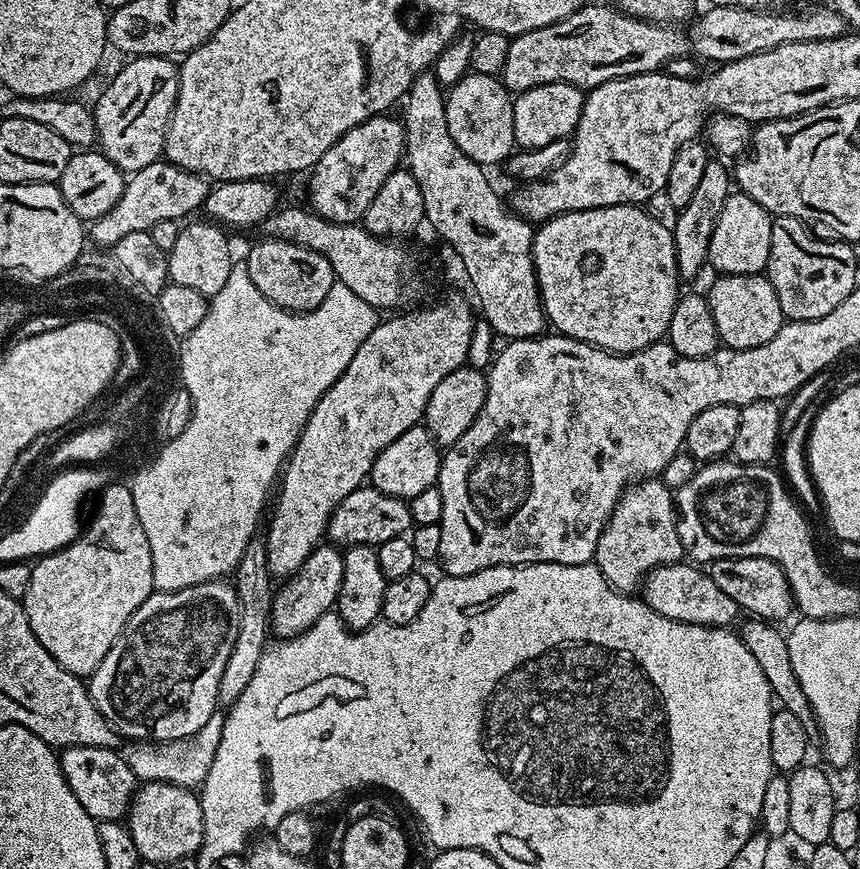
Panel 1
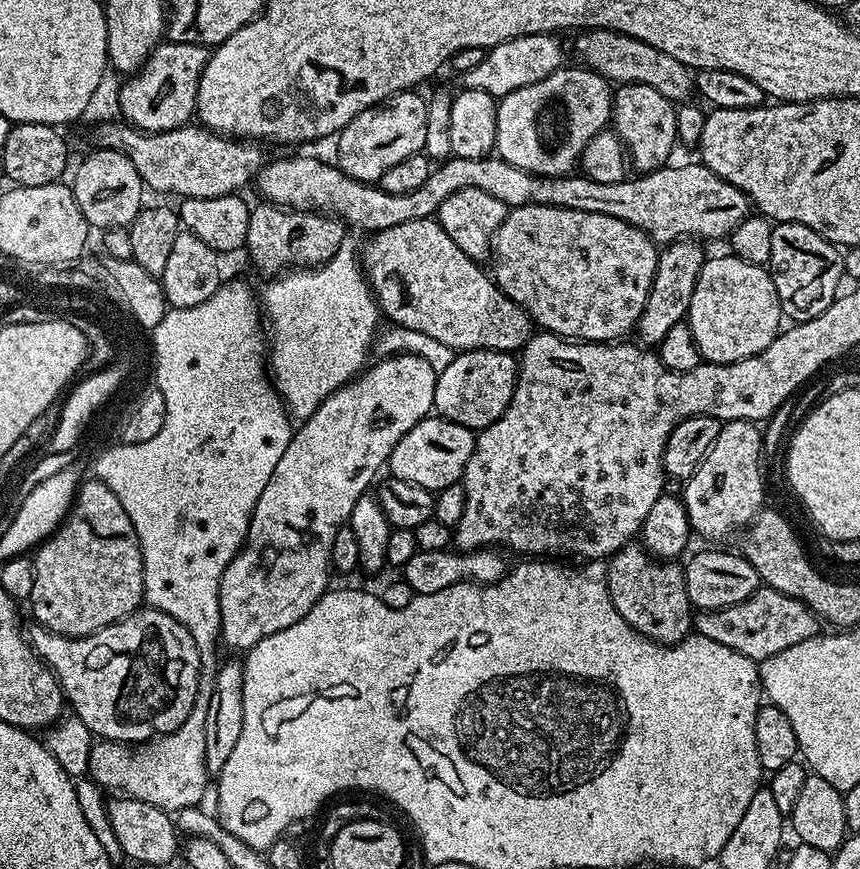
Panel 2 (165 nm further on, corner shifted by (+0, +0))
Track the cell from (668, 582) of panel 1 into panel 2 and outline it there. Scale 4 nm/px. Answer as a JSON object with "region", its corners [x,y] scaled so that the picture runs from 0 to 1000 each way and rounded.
{"region":[[[892,674],[879,678],[872,688],[862,695],[844,697],[835,702],[814,702],[807,709],[807,723],[810,728],[826,739],[840,739],[840,743],[849,743],[849,748],[858,748],[858,753],[867,753],[867,757],[887,762],[900,753],[909,753],[909,748],[919,748],[919,743],[928,743],[928,739],[937,739],[937,734],[950,731],[955,726],[955,715],[945,707],[944,701],[936,697],[928,688],[919,688],[919,684],[909,684]]]}

